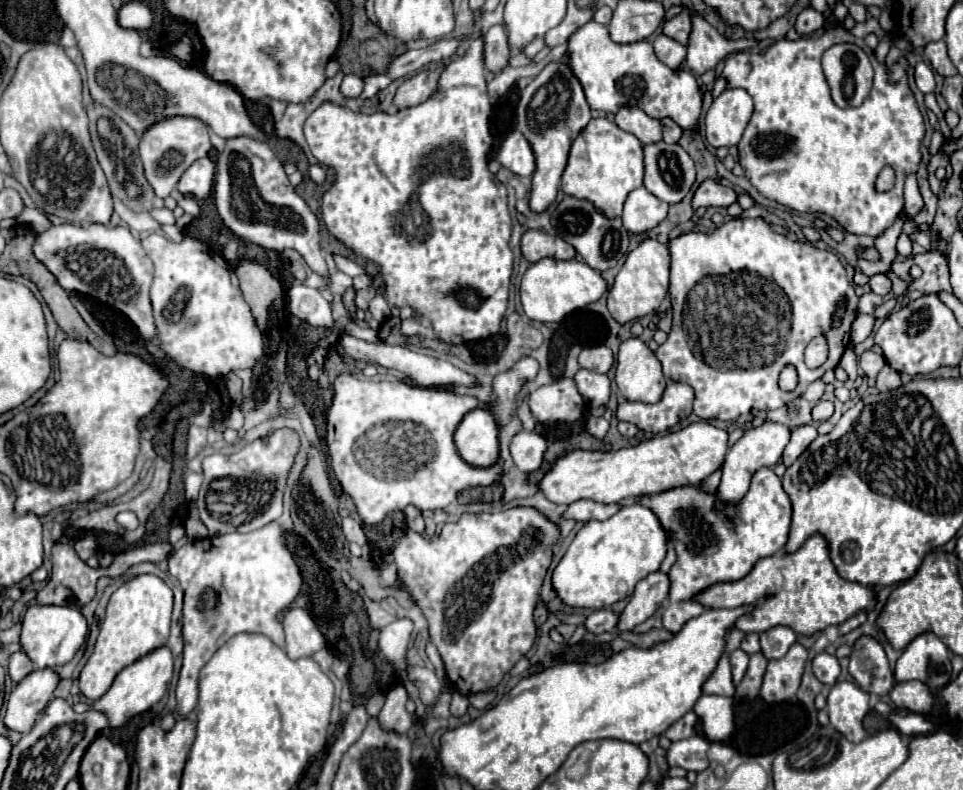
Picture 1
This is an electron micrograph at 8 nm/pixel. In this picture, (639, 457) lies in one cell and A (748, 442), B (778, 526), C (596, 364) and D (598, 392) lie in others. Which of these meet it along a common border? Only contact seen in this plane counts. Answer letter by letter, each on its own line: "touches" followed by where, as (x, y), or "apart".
A: touches (724, 459)
B: touches (668, 490)
C: apart
D: apart

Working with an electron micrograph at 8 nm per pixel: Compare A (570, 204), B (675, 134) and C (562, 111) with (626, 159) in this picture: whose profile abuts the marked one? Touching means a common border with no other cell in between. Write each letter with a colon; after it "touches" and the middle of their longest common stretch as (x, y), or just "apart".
A: touches (593, 204)
B: apart
C: touches (569, 150)

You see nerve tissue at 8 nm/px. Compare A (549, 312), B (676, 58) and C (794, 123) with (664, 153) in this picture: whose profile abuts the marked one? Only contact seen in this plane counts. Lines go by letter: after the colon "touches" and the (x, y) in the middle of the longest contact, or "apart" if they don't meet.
A: apart
B: apart
C: apart

